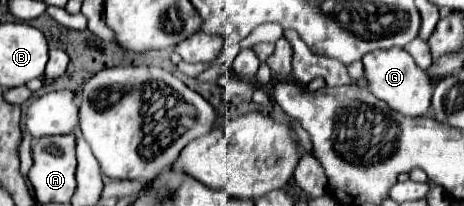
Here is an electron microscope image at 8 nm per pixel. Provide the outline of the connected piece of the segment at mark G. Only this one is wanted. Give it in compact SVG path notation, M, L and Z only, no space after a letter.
M392 46L388 50L374 50L372 54L366 54L362 58L364 64L364 78L368 82L368 90L384 100L390 108L406 114L406 116L424 116L430 110L430 98L432 98L432 82L420 66L412 60L412 56L400 48Z

